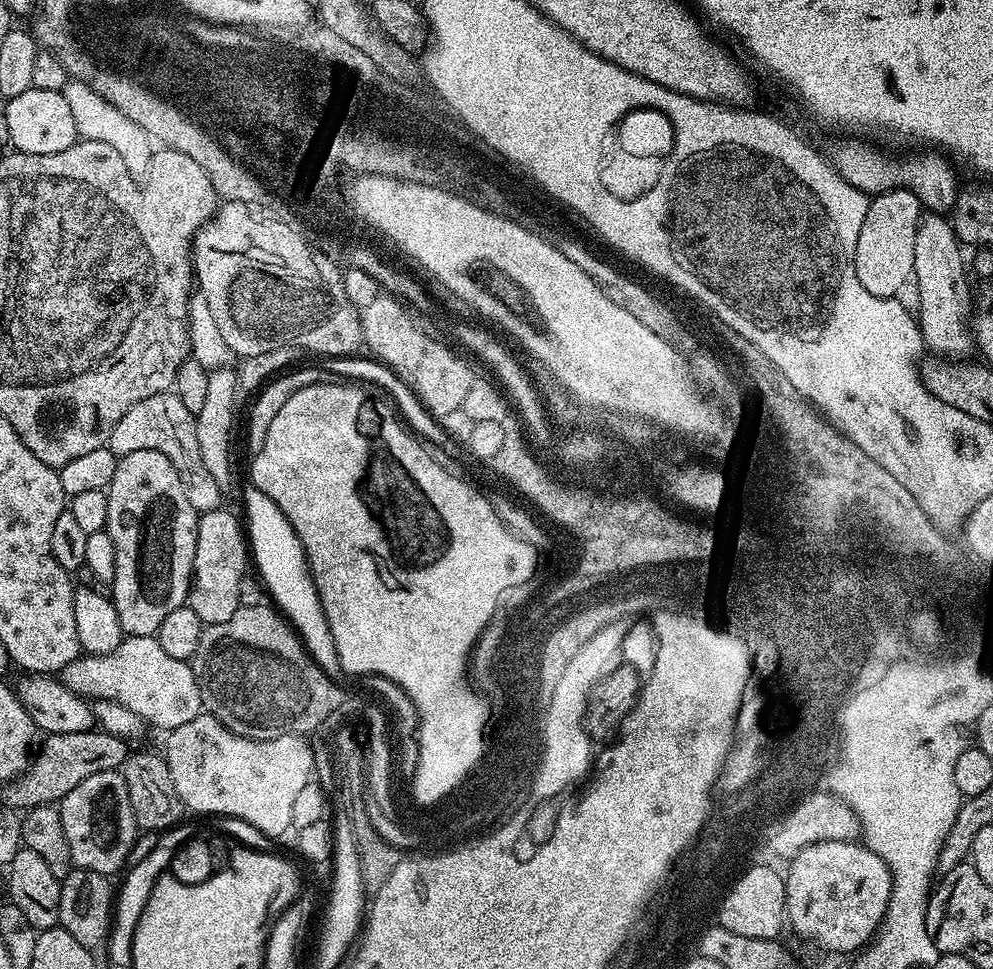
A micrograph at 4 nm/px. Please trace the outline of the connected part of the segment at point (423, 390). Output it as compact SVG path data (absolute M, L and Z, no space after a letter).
M382 294L374 298L374 303L360 312L363 347L368 347L368 352L376 360L400 376L402 382L424 404L429 414L441 418L463 407L466 394L470 394L474 383L472 368L463 360L464 356L449 347L443 339L435 340L434 337L419 332L404 311L405 305L394 296Z

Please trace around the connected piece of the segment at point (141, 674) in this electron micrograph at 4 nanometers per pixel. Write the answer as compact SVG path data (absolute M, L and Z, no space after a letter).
M124 636L117 648L100 656L81 654L62 673L62 682L78 696L108 699L139 712L153 729L171 730L201 715L200 691L187 660L170 658L155 636Z

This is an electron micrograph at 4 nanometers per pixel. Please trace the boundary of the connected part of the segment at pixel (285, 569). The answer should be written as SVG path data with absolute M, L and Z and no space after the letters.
M248 486L244 492L244 508L248 511L246 516L246 536L250 541L250 556L260 567L259 579L266 589L267 595L273 596L275 607L286 617L299 636L304 649L311 656L316 665L332 680L340 682L345 679L346 673L340 666L338 650L334 646L334 634L330 634L330 626L326 622L326 614L322 610L320 595L312 581L312 575L308 572L308 560L304 557L304 547L294 534L290 522L274 506L266 494L262 494L257 488Z

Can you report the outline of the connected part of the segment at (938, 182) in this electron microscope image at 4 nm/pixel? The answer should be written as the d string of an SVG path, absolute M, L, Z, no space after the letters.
M848 138L845 144L836 148L836 153L830 156L836 172L850 186L869 194L887 192L888 189L911 189L920 199L920 203L931 213L943 213L951 209L954 203L952 192L952 168L947 155L936 150L920 150L917 156L884 157L872 144L867 144L864 138Z

